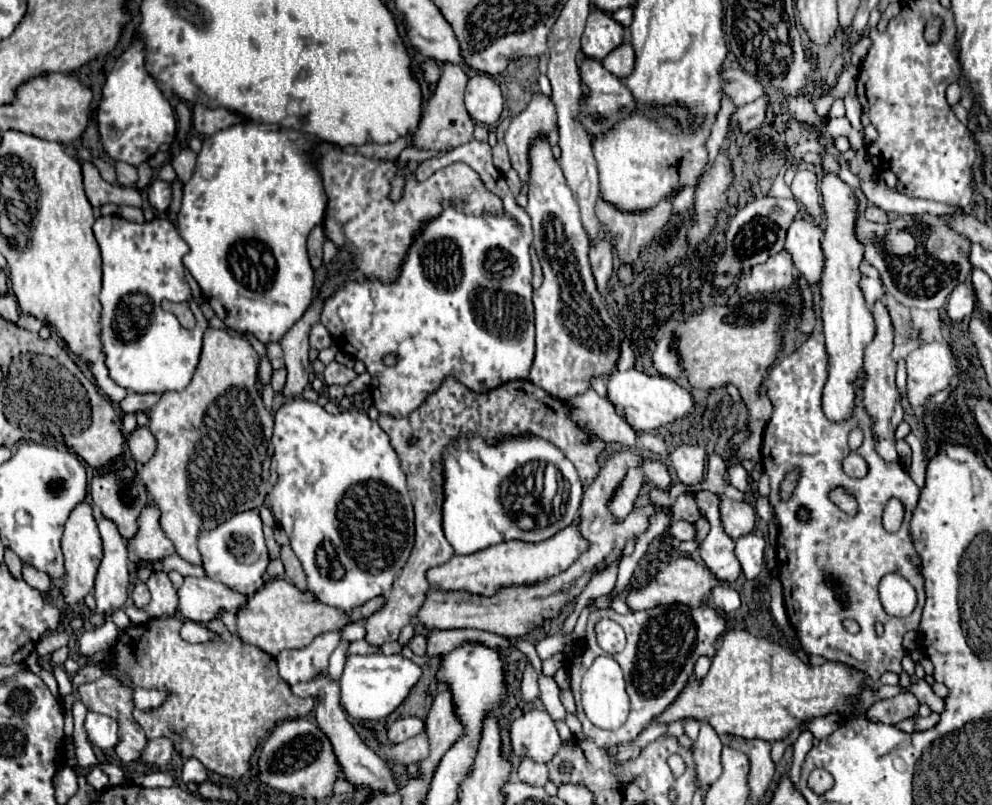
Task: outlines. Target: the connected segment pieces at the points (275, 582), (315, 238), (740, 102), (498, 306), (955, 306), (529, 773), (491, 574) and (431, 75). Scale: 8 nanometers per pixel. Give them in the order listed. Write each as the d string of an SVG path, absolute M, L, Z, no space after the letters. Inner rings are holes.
M273 578L259 592L255 592L247 600L247 606L237 614L237 630L243 642L265 650L269 656L277 656L277 652L285 648L305 648L319 634L341 630L349 622L369 618L377 612L377 608L381 608L381 604L385 604L385 596L377 596L369 600L369 604L361 604L361 608L353 608L353 612L341 612L339 608L317 600L317 596L309 590L299 590L285 578Z
M315 226L311 230L311 234L309 234L309 240L307 240L307 250L309 250L309 258L311 258L311 266L313 268L321 266L321 260L323 260L323 242L325 242L323 228Z
M727 68L721 70L721 94L729 96L733 104L739 108L757 100L763 94L763 86L755 76L743 72L741 68Z
M471 140L469 144L463 144L461 148L453 148L449 152L445 152L441 158L431 158L431 160L425 160L417 166L415 174L419 180L427 180L433 172L449 166L451 162L465 162L469 164L479 176L481 180L485 182L485 186L499 194L499 198L503 200L503 206L505 210L511 214L511 218L503 218L503 216L467 216L467 214L461 214L453 208L447 208L441 212L441 216L437 216L435 220L431 220L429 224L425 224L423 228L423 234L415 238L413 246L409 248L409 254L401 266L401 276L399 276L399 282L397 284L391 284L391 286L385 286L383 282L377 282L377 280L363 280L363 282L351 282L351 284L345 284L333 298L329 298L323 306L323 314L321 314L321 322L325 324L325 328L331 332L335 344L339 350L343 350L345 354L351 354L355 356L357 360L361 360L367 368L367 372L371 374L371 396L373 396L373 406L379 410L379 414L389 414L389 416L409 416L409 412L413 412L413 408L419 408L423 402L425 402L425 396L437 392L437 388L441 386L441 380L445 380L447 376L453 376L457 382L465 384L469 390L473 392L489 392L509 380L525 380L529 376L529 368L533 364L533 356L535 356L535 328L533 328L533 300L531 300L531 256L529 256L529 248L531 248L531 242L533 242L533 228L531 228L531 220L529 220L529 214L525 212L525 208L521 208L517 202L515 202L515 196L511 194L509 186L507 186L507 180L505 176L493 166L493 160L491 160L491 146L487 142L479 142L479 140ZM387 352L395 352L397 354L397 364L395 366L383 366L383 356Z
M959 284L947 302L947 312L951 320L963 320L965 316L969 316L975 310L975 292L969 284Z
M529 758L521 760L517 776L519 776L519 780L535 784L535 786L545 786L549 782L549 770L547 770L547 766L537 764L537 762L529 760Z
M575 520L565 530L557 532L549 540L543 540L537 544L511 540L511 542L501 542L501 544L489 546L489 548L479 550L469 556L455 554L449 562L439 564L437 568L429 568L429 572L425 572L425 576L427 576L429 584L443 588L443 590L467 590L467 592L485 594L485 596L495 594L501 586L545 580L549 576L555 576L555 574L567 570L577 560L577 556L587 548L587 540L581 538L577 524L579 522Z
M425 60L421 68L423 68L425 80L429 84L437 84L437 80L439 80L439 66L437 66L437 62L435 60Z

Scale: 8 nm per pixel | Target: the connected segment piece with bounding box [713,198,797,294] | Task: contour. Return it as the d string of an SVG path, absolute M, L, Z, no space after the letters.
M759 198L747 206L743 206L735 218L731 220L727 228L727 244L721 260L717 262L717 272L715 272L715 292L721 294L729 284L733 284L741 272L755 264L761 264L769 258L769 254L775 254L783 248L785 244L785 232L789 224L793 222L797 214L797 202L793 198L789 200L777 200L777 198Z

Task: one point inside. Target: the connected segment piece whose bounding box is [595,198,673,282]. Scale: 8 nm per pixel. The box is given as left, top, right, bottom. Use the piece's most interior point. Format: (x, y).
(633, 231)

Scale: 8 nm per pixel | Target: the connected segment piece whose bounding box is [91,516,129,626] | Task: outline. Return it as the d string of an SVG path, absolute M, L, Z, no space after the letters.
M105 516L97 518L97 528L103 538L103 560L97 570L95 578L95 600L99 614L91 616L95 626L101 626L105 620L101 612L123 608L127 600L127 584L129 584L129 570L127 570L127 546L123 536L117 532L117 526Z

